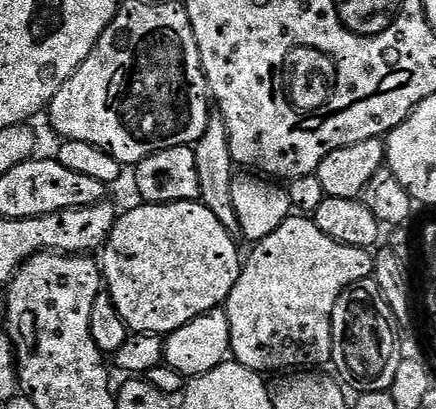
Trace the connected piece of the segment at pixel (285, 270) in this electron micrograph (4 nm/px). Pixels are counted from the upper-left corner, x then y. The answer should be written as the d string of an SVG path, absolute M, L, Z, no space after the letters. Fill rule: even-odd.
M310 217L285 219L280 229L276 229L276 233L268 233L268 237L264 237L249 249L250 256L245 256L240 277L224 304L230 326L230 349L233 358L240 365L259 373L318 369L323 366L321 363L329 364L334 354L332 325L336 301L346 292L347 287L373 276L374 255L367 248L332 241L328 233L320 233Z

